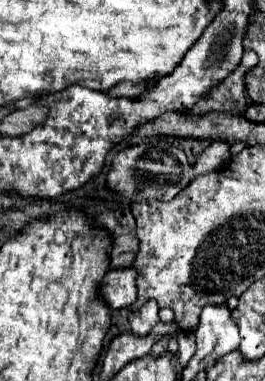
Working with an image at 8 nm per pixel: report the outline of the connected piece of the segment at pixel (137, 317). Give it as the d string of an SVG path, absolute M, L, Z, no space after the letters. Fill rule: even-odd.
M148 300L140 310L130 312L128 320L130 320L130 328L132 328L134 334L146 336L160 322L160 318L158 318L158 304L154 300Z

